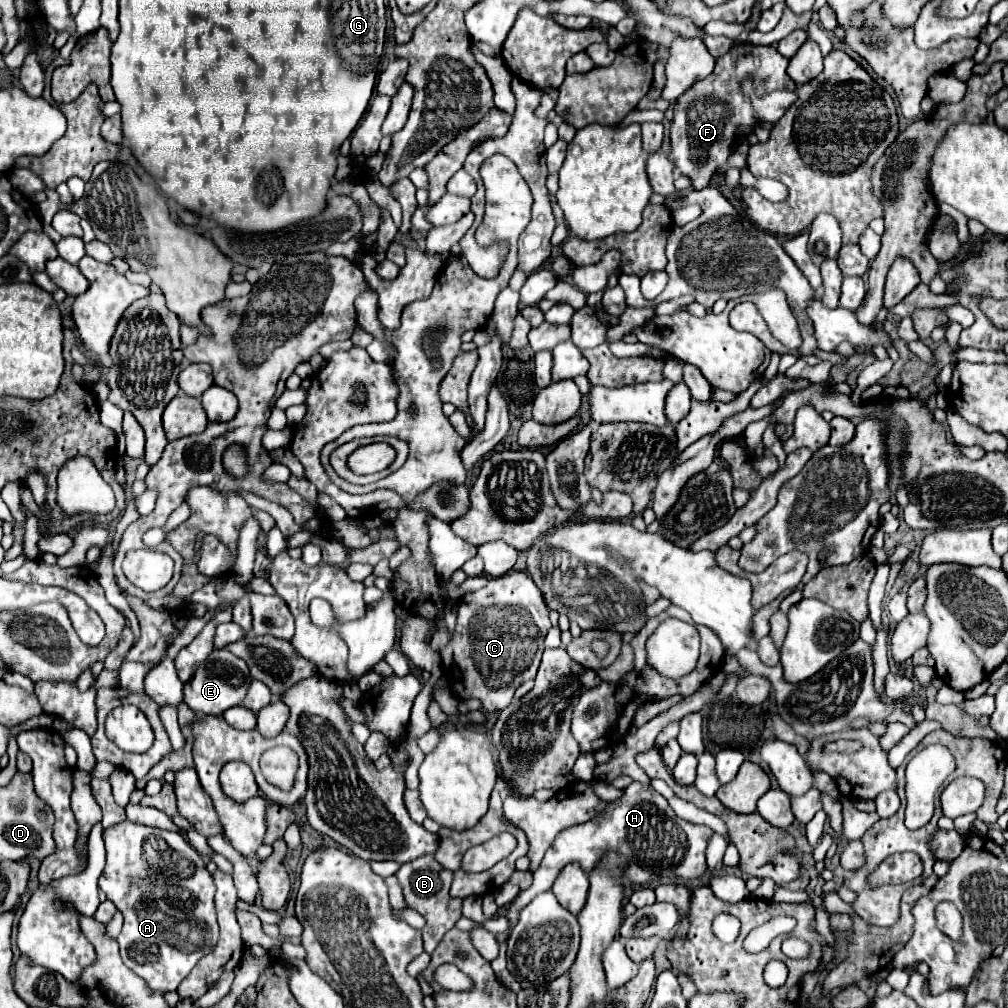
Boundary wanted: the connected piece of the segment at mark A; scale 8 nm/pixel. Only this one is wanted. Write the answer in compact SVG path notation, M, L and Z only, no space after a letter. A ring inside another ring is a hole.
M130 820L120 822L118 826L110 826L104 830L104 842L106 842L106 866L104 872L98 880L100 890L106 894L106 898L110 902L116 904L116 908L124 914L124 928L120 932L118 944L120 944L120 956L124 960L124 964L138 974L142 980L146 980L146 984L152 990L160 990L160 992L170 992L176 990L178 984L188 976L188 972L200 962L200 958L204 958L206 954L210 954L210 950L214 950L214 942L218 942L218 920L216 920L216 906L214 906L214 892L216 886L212 882L212 874L206 870L206 864L202 860L202 856L176 832L168 832L168 830L160 830L160 828L152 828L152 826L142 826Z

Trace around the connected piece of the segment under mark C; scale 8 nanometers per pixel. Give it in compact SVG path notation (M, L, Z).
M524 572L492 578L482 590L462 596L452 642L440 650L450 688L460 698L478 698L486 712L504 710L512 702L516 684L536 676L548 628L548 606Z

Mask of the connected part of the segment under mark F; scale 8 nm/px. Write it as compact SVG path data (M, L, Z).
M742 42L742 44L734 44L730 48L728 54L716 58L716 68L714 72L702 80L696 82L690 90L686 90L674 104L674 118L672 118L672 126L670 126L670 146L672 146L672 156L674 156L674 166L682 176L688 176L692 182L692 190L702 190L706 186L710 186L714 174L718 172L720 166L724 166L732 154L734 142L736 138L740 138L740 134L748 128L752 128L756 124L756 112L750 104L750 100L746 96L740 94L740 80L752 70L752 74L756 74L756 70L764 70L764 80L758 80L756 86L756 94L758 96L766 96L774 90L794 90L796 84L790 80L790 76L786 74L786 66L788 60L778 54L778 50L774 46L754 46L750 42Z

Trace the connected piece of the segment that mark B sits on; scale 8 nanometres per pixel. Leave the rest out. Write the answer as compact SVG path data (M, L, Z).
M424 854L422 858L416 858L414 862L406 862L400 866L400 870L396 872L396 878L402 884L406 902L412 910L420 912L426 918L426 928L424 928L424 952L432 954L434 948L438 946L438 942L442 940L442 936L454 928L454 924L458 922L460 914L460 906L462 900L460 898L452 898L448 894L450 890L450 882L452 882L452 872L442 868L436 858L432 854Z

